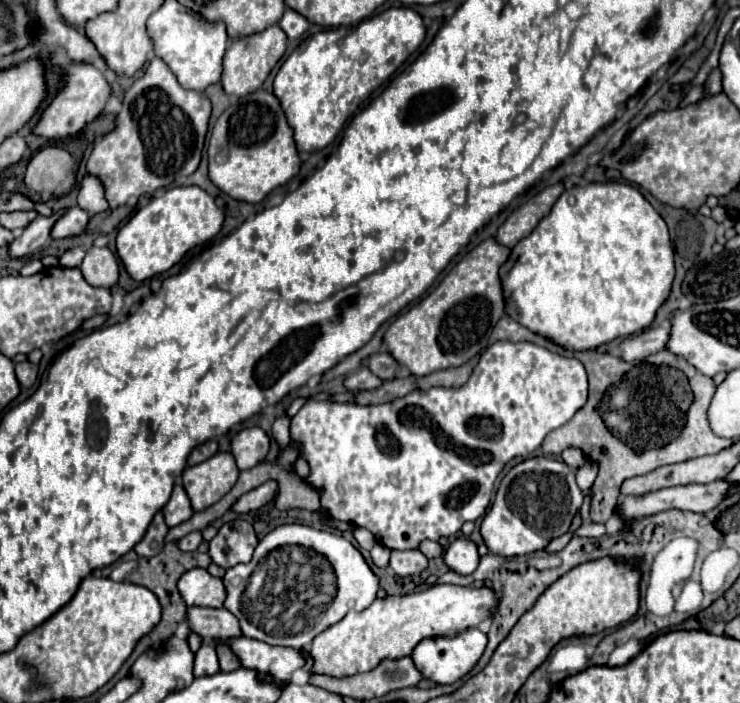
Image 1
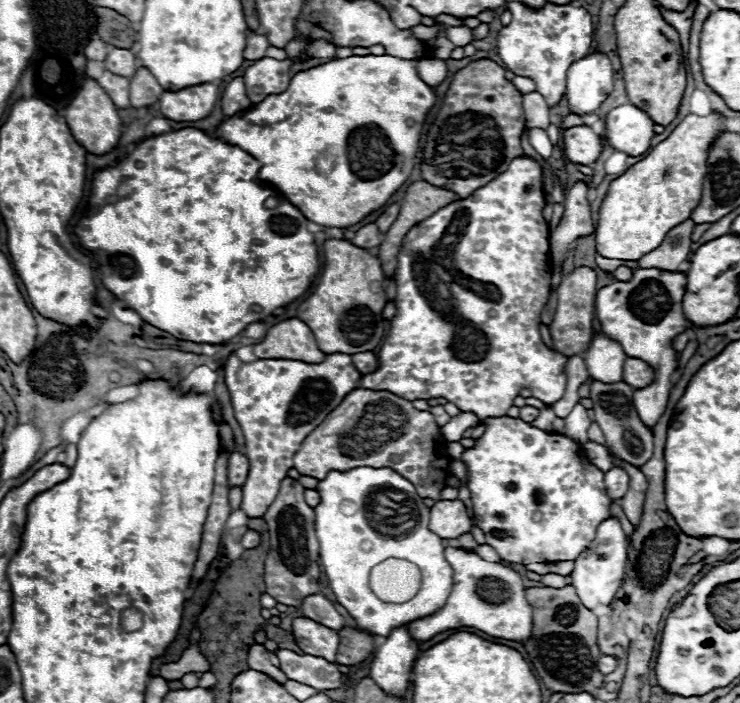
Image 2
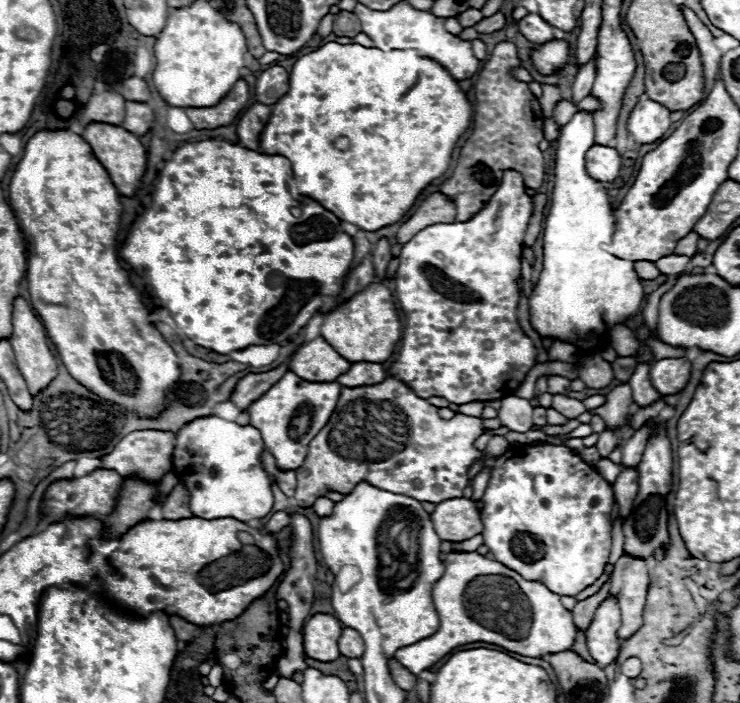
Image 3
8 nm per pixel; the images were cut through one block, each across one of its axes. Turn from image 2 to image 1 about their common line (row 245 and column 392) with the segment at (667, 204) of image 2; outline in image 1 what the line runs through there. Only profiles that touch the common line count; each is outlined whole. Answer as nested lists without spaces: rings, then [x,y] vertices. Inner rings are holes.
[[[436,584],[430,586],[424,592],[414,592],[408,596],[386,596],[386,598],[376,598],[366,610],[362,612],[348,612],[344,620],[336,622],[334,626],[326,628],[316,636],[310,648],[310,656],[314,660],[312,664],[312,674],[328,674],[334,678],[344,678],[344,676],[354,676],[362,672],[370,672],[380,664],[380,660],[398,660],[400,656],[412,656],[412,648],[420,644],[420,640],[426,638],[452,638],[458,636],[460,632],[478,626],[484,618],[490,616],[494,594],[488,588],[464,588],[464,586],[450,586],[450,584]]]

